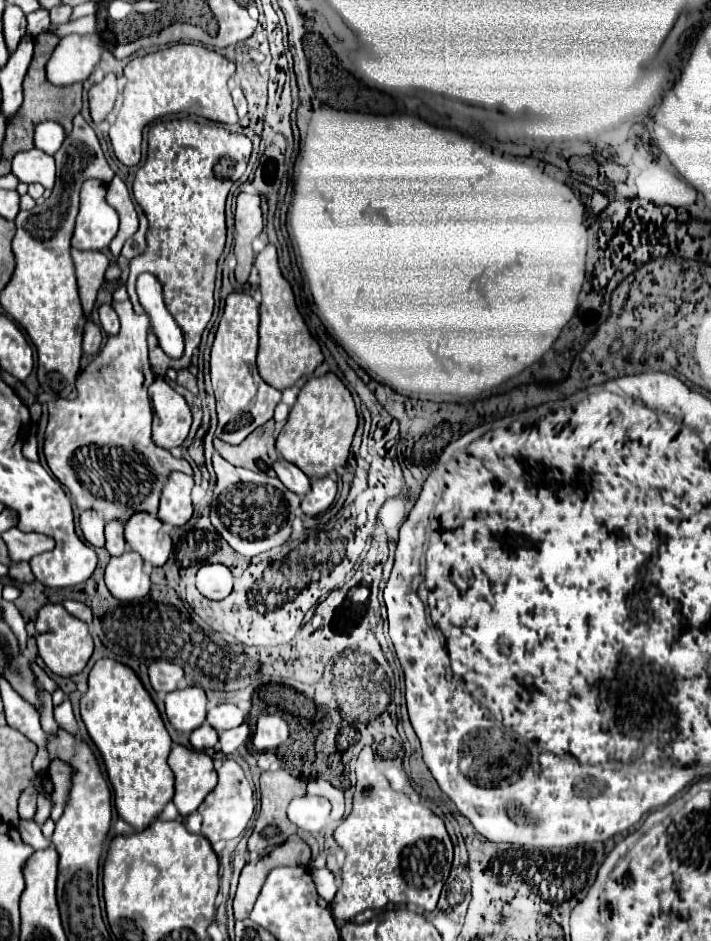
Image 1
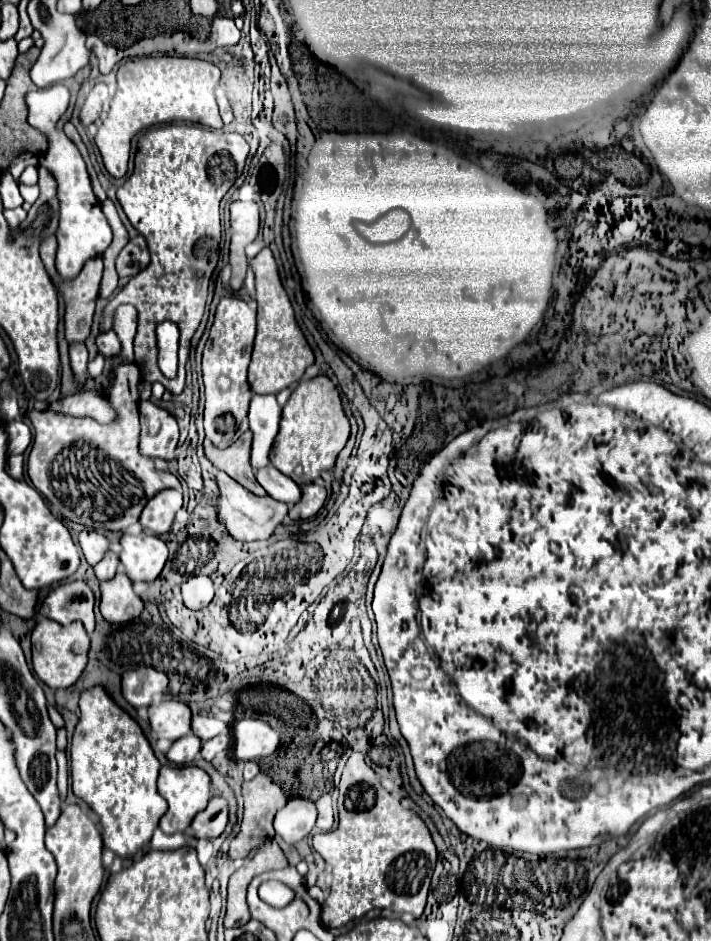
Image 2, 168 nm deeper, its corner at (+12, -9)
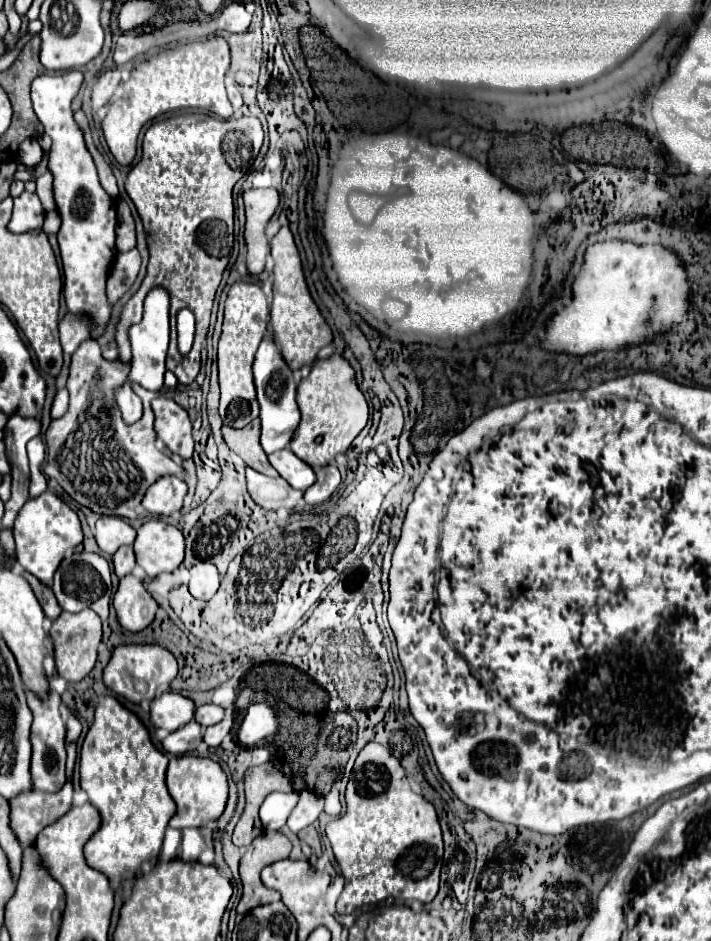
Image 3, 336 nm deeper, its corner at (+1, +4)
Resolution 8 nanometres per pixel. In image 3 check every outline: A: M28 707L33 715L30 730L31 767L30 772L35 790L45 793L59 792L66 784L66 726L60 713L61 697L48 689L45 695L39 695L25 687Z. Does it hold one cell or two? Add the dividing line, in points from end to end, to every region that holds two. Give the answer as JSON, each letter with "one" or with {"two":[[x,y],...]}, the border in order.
{"A":"one"}

